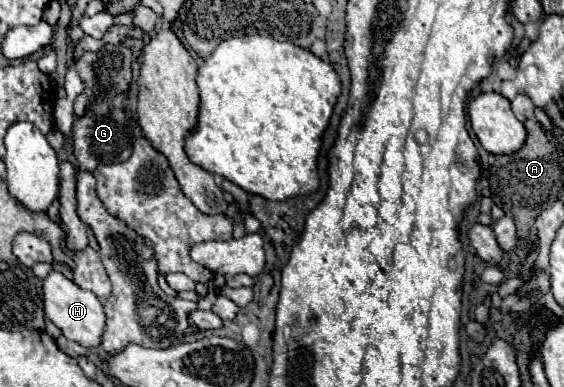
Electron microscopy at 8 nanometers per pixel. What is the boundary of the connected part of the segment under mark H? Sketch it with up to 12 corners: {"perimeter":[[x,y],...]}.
{"perimeter":[[56,270],[44,314],[66,338],[100,346],[102,302]]}

